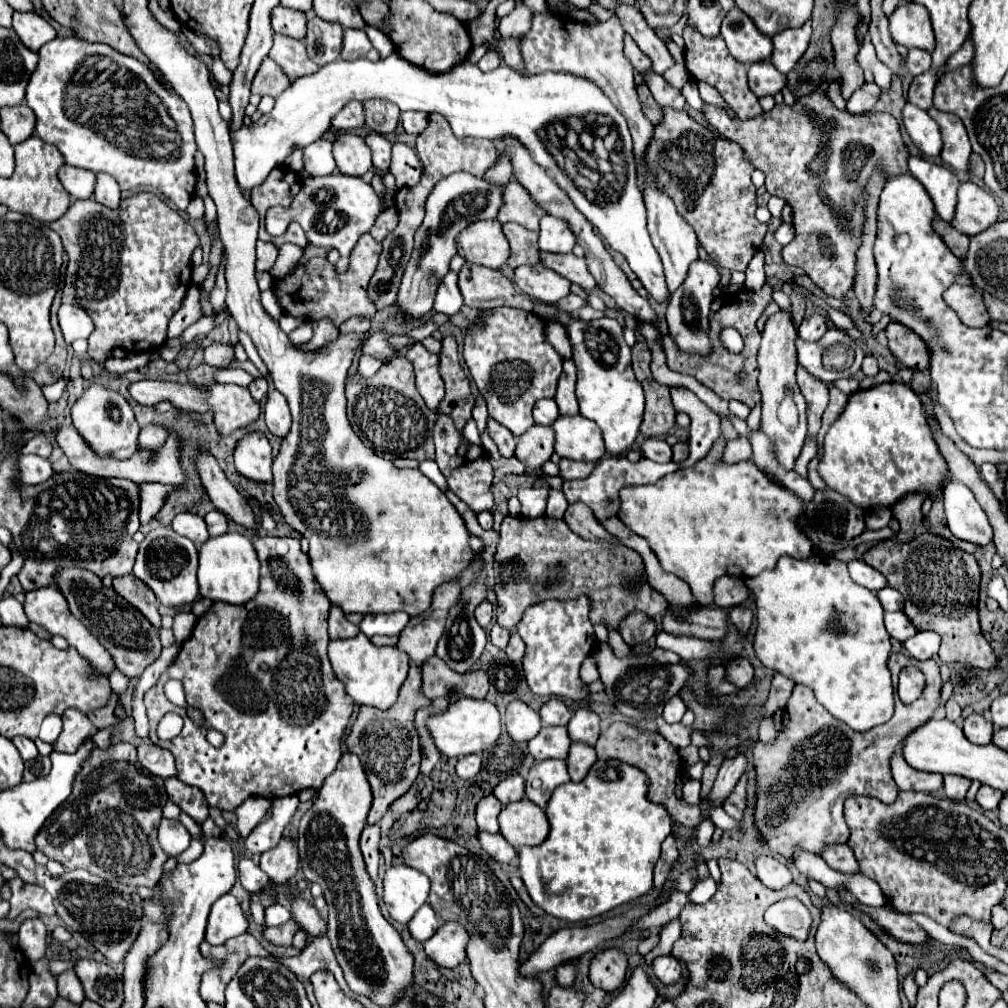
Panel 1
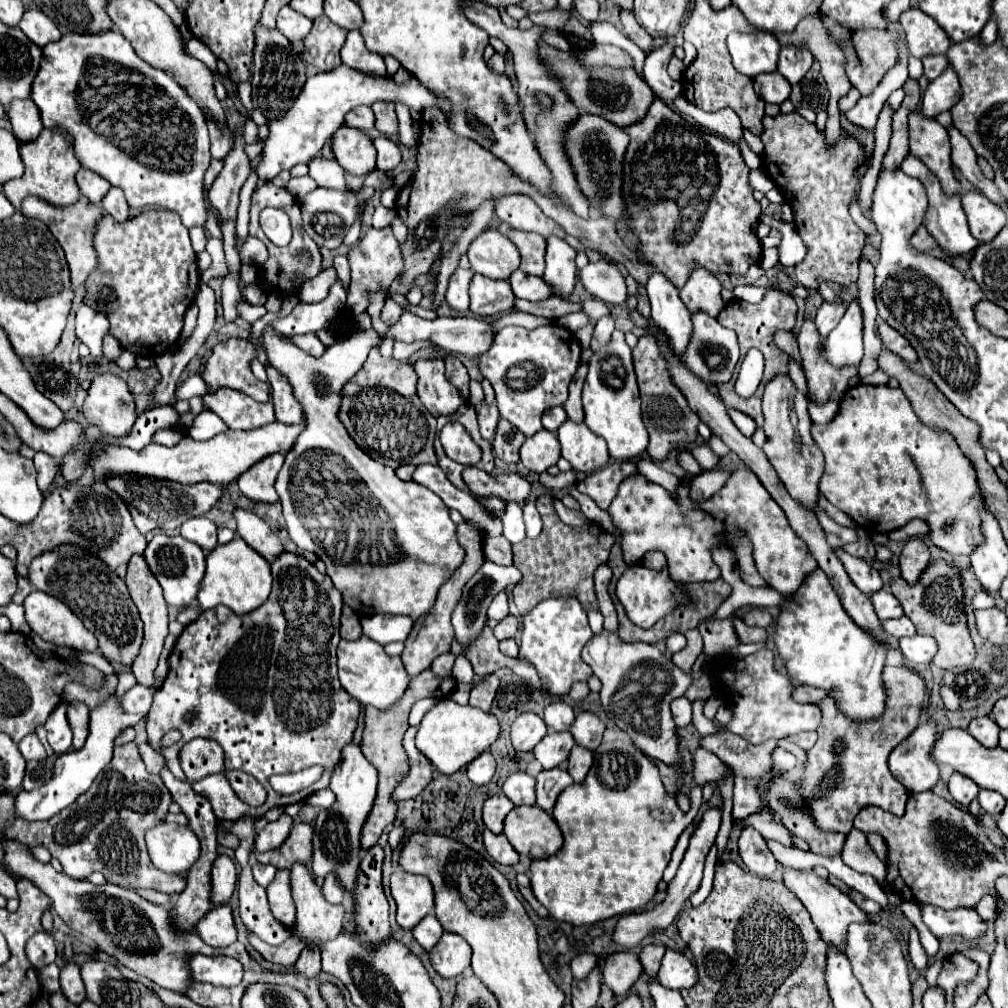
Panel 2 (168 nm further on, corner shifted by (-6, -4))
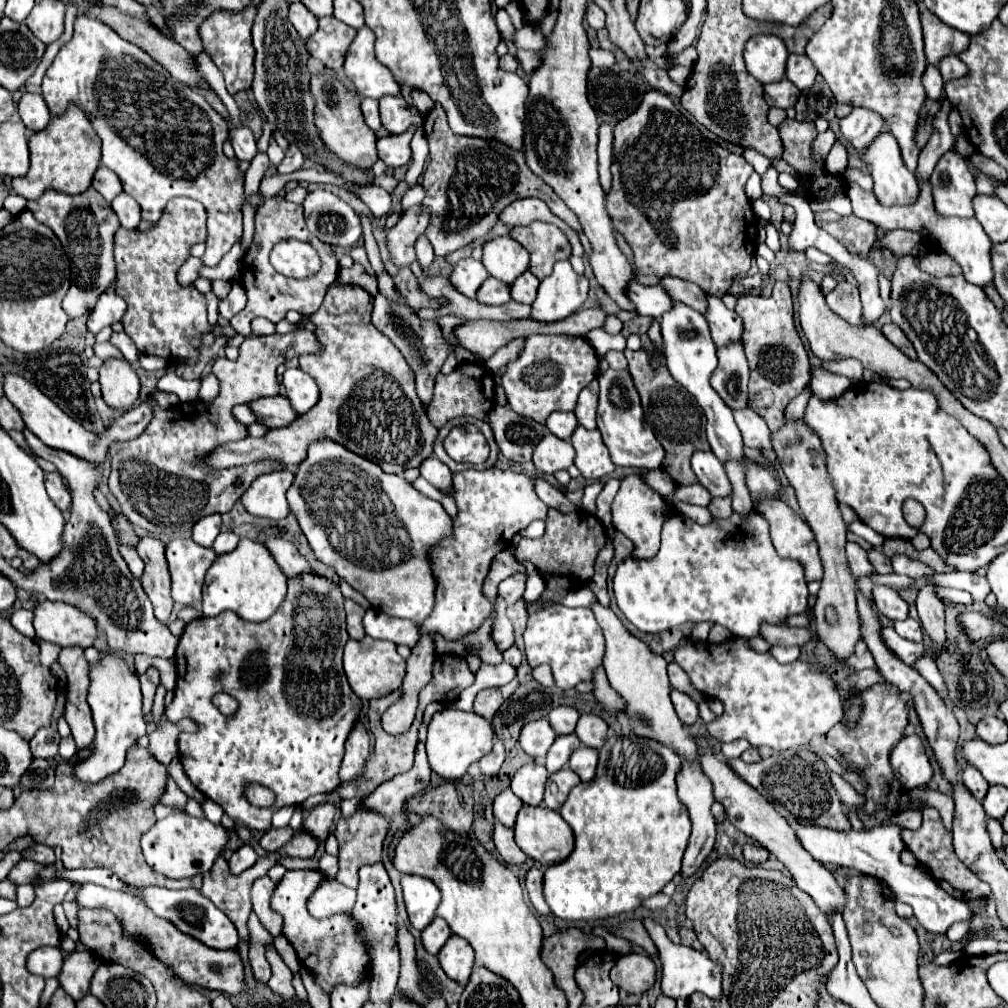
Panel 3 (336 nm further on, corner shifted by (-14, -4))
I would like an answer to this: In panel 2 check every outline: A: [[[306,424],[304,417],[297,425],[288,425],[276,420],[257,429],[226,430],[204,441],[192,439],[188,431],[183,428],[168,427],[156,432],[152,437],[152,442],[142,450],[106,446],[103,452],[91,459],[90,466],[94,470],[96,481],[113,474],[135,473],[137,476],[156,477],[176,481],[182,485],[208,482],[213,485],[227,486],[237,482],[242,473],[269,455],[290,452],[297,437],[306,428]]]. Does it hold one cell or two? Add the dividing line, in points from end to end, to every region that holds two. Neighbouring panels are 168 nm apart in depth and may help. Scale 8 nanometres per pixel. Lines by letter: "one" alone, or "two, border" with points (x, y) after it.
A: two, border (187, 435), (172, 446), (151, 442)

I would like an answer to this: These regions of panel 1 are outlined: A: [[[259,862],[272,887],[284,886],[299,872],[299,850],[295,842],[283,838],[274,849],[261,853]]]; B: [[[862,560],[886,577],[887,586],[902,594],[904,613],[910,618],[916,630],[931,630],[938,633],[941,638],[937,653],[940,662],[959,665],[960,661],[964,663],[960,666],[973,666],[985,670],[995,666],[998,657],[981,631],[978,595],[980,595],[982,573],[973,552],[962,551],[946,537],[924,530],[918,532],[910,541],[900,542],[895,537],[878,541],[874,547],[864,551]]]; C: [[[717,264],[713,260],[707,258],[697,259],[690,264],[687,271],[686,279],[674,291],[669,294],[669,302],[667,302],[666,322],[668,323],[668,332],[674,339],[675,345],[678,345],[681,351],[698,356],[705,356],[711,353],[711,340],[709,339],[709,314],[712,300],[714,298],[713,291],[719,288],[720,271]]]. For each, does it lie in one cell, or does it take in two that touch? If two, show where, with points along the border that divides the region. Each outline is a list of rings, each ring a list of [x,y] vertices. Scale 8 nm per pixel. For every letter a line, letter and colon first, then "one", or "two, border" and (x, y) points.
A: one
B: one
C: one

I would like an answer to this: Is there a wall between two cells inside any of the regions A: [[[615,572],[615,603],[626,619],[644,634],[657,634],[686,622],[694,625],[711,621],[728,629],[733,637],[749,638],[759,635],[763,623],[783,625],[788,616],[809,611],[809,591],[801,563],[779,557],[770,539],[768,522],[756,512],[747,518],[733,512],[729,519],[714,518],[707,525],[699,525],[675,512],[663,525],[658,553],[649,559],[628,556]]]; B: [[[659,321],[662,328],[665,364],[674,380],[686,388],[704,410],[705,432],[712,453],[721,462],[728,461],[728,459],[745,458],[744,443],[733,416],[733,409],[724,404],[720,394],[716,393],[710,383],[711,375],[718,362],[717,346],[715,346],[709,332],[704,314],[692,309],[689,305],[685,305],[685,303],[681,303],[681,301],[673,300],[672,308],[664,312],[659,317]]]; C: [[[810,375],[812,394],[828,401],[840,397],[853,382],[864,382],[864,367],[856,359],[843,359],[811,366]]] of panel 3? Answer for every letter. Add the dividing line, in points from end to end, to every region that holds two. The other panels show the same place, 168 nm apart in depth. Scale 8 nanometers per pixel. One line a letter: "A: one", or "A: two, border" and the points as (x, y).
A: one
B: one
C: two, border (821, 365), (834, 373), (842, 374), (852, 382)

